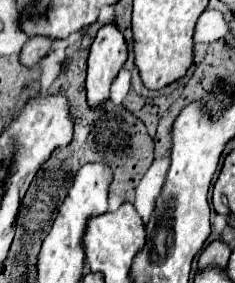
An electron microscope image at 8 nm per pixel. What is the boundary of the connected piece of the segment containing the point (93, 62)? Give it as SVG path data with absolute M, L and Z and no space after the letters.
M112 20L98 30L96 40L90 48L86 78L86 94L90 106L98 106L110 96L110 84L126 60L128 42L124 38L124 32Z

